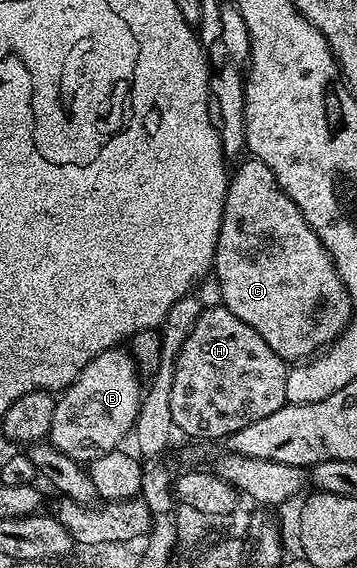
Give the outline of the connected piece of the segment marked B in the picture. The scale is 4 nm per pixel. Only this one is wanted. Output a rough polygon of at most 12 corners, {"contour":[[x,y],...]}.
{"contour":[[124,349],[60,391],[48,441],[90,464],[132,435],[143,378]]}

